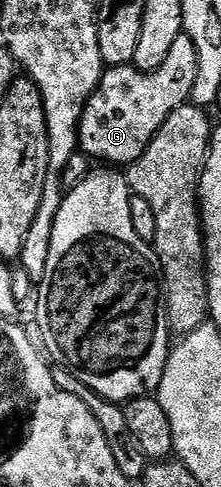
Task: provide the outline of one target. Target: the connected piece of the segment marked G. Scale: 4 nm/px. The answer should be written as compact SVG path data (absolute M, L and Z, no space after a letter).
M186 34L180 35L178 41L170 48L166 61L158 65L153 71L140 71L131 65L127 67L108 67L103 77L98 81L90 101L80 118L80 130L78 132L78 147L83 154L93 161L99 161L104 165L130 165L146 153L150 141L162 129L166 117L174 113L174 109L185 106L192 98L194 80L198 78L198 49L194 49L194 41Z

